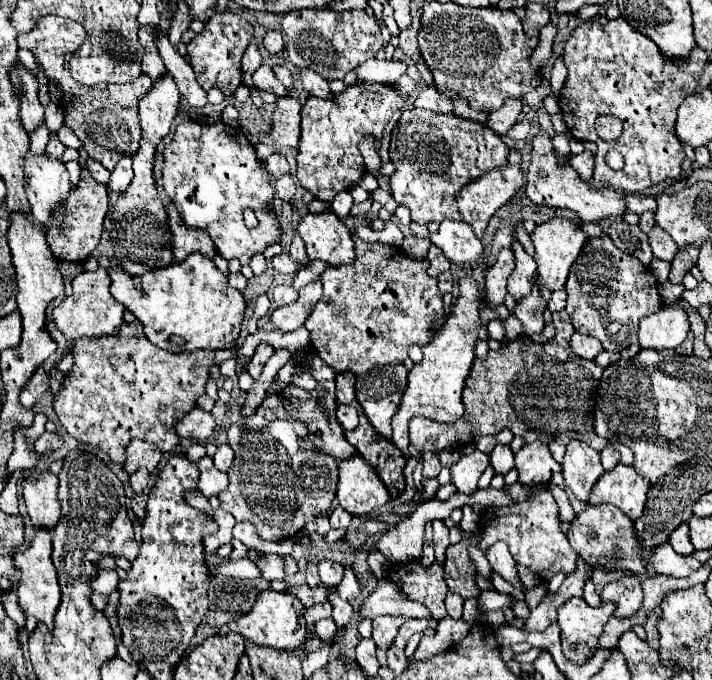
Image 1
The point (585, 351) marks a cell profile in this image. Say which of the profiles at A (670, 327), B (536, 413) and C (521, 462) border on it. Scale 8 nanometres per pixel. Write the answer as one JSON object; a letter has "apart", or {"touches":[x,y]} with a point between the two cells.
{"A":"apart","B":{"touches":[575,352]},"C":"apart"}

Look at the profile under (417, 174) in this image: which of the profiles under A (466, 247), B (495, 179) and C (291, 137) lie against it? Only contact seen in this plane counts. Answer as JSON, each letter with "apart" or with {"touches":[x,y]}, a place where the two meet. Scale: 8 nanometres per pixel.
{"A":{"touches":[450,219]},"B":{"touches":[469,182]},"C":"apart"}

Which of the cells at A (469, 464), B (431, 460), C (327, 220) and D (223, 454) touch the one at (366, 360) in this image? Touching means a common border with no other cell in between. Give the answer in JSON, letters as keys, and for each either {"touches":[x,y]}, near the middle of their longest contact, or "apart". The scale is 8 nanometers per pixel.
{"A":"apart","B":"apart","C":{"touches":[354,252]},"D":"apart"}

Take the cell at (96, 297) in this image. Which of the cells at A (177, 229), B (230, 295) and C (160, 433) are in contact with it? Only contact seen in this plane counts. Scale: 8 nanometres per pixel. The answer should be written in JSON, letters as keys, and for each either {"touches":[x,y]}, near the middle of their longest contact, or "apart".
{"A":"apart","B":{"touches":[112,294]},"C":{"touches":[98,336]}}

